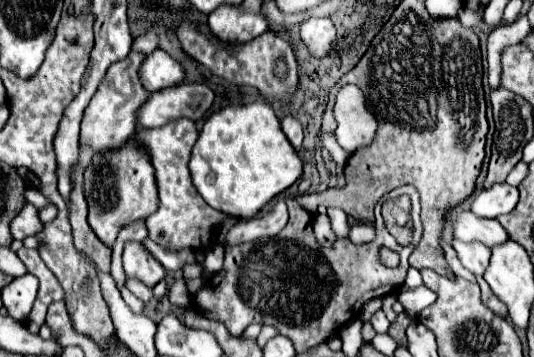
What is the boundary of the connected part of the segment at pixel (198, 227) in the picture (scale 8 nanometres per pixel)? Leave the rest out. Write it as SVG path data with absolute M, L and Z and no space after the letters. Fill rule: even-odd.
M178 118L172 120L166 126L160 128L140 128L134 136L134 140L144 146L150 154L150 162L156 170L156 184L158 184L158 194L160 194L160 214L152 214L146 220L148 226L148 236L164 246L166 250L180 250L180 248L190 248L190 250L204 250L212 244L214 240L214 228L218 222L226 218L226 214L208 208L204 204L204 198L196 192L188 163L191 156L192 146L198 138L198 130L192 120L188 118ZM190 208L192 208L192 220L190 220Z

